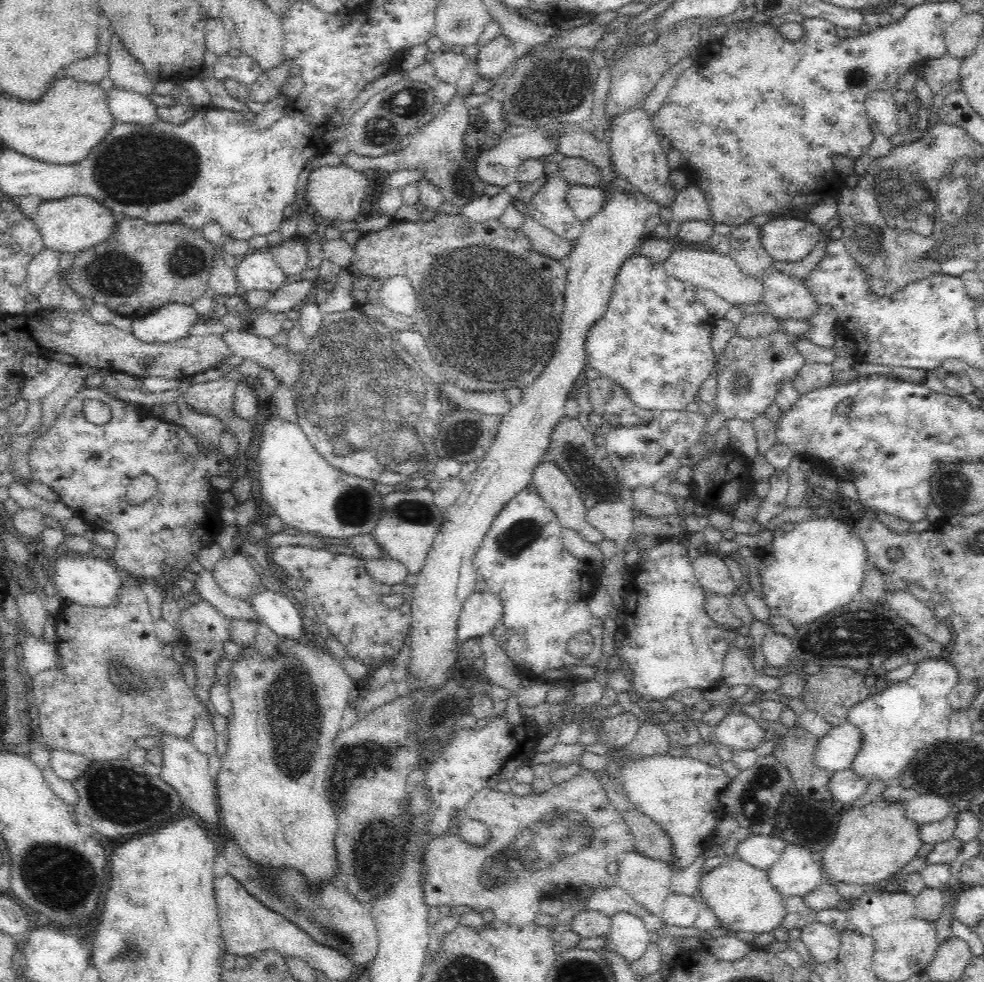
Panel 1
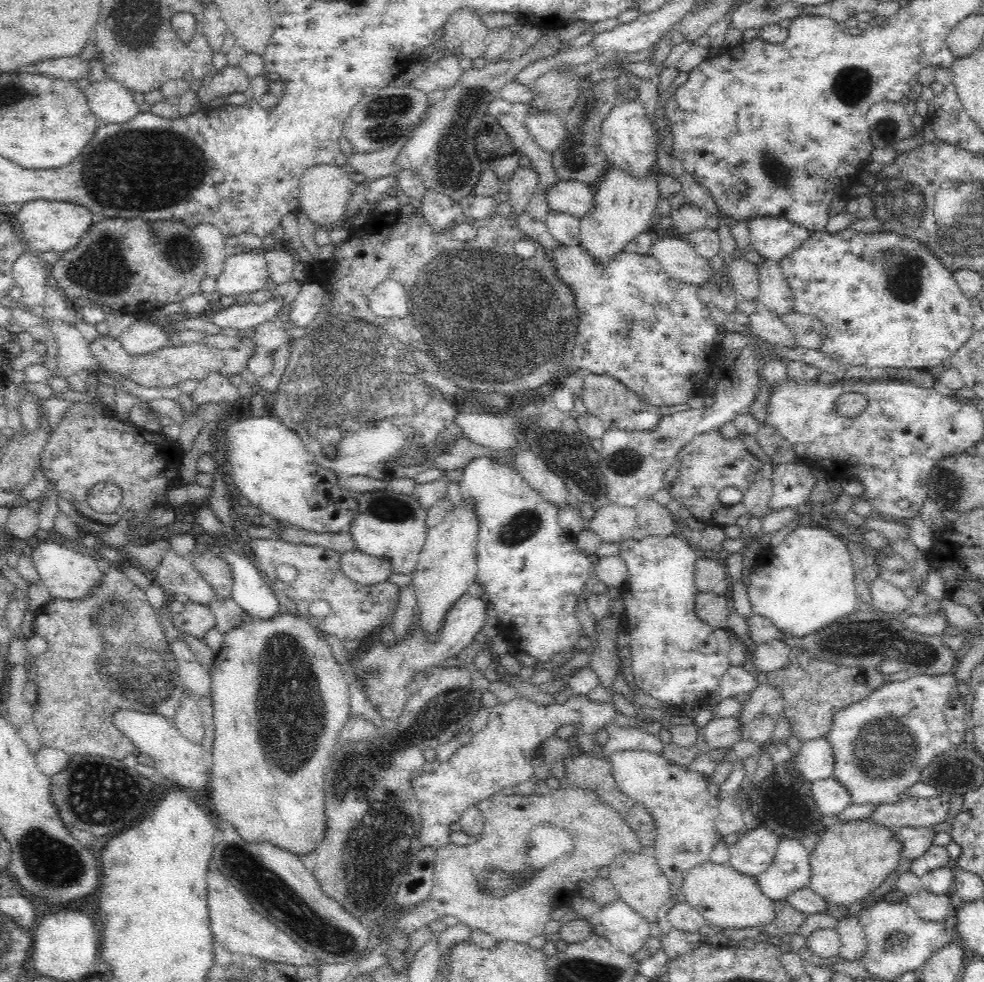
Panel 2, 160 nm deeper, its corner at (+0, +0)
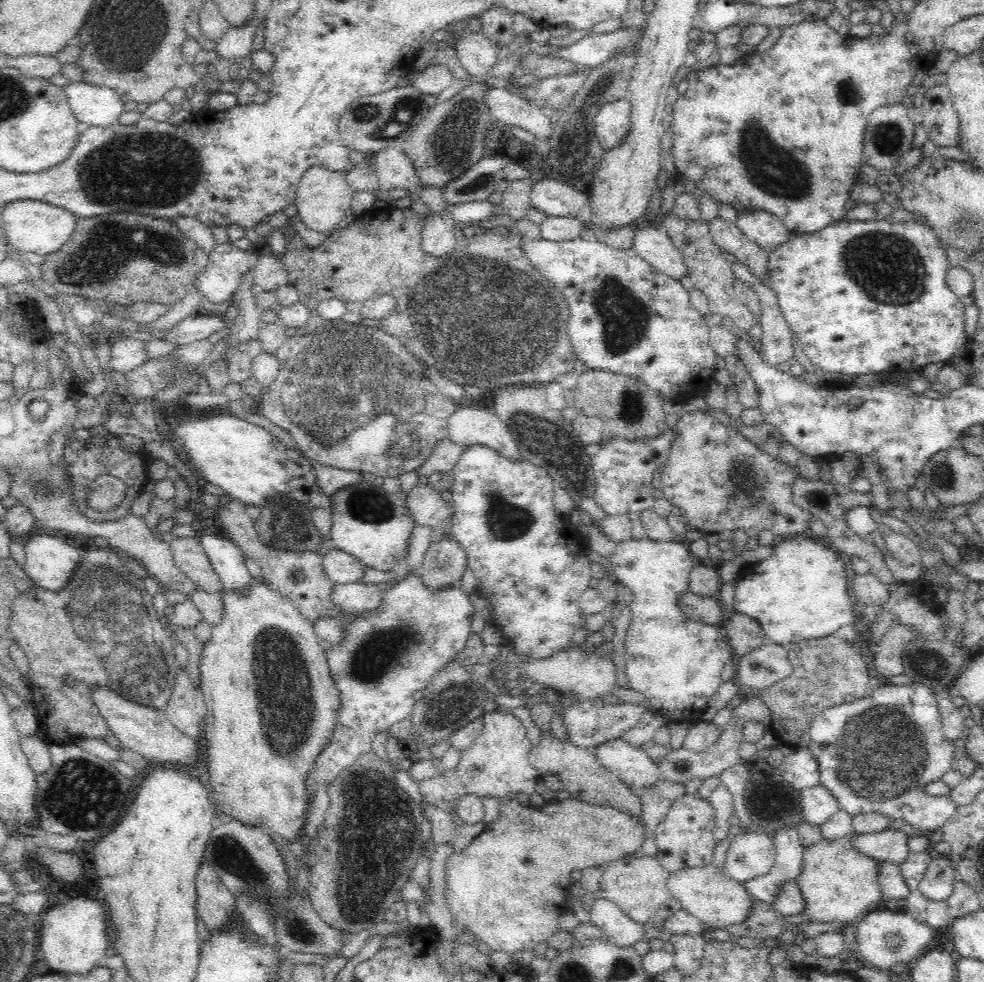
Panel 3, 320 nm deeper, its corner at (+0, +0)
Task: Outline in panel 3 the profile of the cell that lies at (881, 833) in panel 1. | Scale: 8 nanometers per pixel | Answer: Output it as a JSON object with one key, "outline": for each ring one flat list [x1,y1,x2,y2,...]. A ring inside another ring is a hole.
{"outline":[[847,834,846,836,843,836,842,838,837,838,836,840,824,840,821,839,820,842,814,845,810,845,806,847,805,852,803,853,802,858,802,868,800,868,800,874,796,876,796,883,798,883,798,887,800,887,800,893,802,893,802,897,804,897,804,910,800,912,801,918,804,922,836,922,841,924,841,926,844,926,847,924,855,924,857,920,859,920,861,917,863,917,866,913,868,913,870,910,874,910,877,906,877,902,882,899,881,892,880,892,880,885,878,885,878,877,876,877,876,866,879,864,878,861,876,861,874,858,869,858,868,856,863,856,862,854,859,854,858,851,854,851,852,847,850,847,850,836,852,834]]}

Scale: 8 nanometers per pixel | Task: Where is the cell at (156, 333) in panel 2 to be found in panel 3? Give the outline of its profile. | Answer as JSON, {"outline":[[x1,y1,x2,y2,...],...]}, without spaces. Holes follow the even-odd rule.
{"outline":[[118,335,116,340,110,343,110,364,112,371,122,375,130,370,134,370,146,361,146,350,144,350,144,341]]}

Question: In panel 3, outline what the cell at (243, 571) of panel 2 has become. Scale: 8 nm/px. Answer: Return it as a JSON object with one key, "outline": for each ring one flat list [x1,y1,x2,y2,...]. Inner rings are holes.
{"outline":[[201,534,198,542,202,545,210,565,228,590,246,595,253,577,246,569,244,553,230,538]]}

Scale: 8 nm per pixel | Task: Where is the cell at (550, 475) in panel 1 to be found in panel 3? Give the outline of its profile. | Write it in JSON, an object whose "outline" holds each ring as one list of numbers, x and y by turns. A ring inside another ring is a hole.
{"outline":[[465,404,456,408,446,422,448,438,456,444,485,444,506,458,522,460,508,427,494,414]]}

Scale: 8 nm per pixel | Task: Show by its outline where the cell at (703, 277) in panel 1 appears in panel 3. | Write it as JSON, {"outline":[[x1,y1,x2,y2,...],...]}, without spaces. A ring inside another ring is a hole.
{"outline":[[660,227,636,230,630,246,640,258,664,274,679,280,686,276,684,257,672,245,671,239]]}

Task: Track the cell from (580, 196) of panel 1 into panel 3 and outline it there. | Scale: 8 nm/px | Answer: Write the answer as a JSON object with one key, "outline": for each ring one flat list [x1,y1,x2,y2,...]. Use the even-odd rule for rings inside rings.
{"outline":[[549,177,536,180,529,197,531,208,540,209,547,217,575,217,588,202,585,193]]}

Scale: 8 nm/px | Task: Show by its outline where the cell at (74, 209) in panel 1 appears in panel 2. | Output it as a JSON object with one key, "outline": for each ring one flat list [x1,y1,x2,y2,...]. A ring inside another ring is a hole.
{"outline":[[38,199,23,203,11,219,17,231,25,238,24,244,29,251,38,254,41,252,61,254,66,250,70,250,76,242,81,240,95,218,92,211,84,206,70,202]]}

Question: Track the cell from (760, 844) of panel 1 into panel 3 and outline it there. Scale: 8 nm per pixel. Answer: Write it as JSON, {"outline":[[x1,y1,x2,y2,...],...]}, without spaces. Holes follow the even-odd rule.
{"outline":[[758,829,737,834,728,848,722,873,741,883,768,874,776,855,772,840]]}

